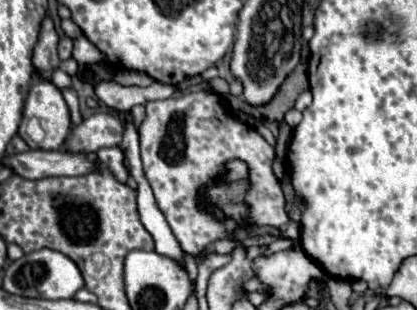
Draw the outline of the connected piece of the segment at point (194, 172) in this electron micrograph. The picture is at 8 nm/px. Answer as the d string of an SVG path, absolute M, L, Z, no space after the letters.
M203 91L183 93L163 101L151 101L145 109L147 117L139 127L143 169L147 171L147 181L153 189L155 201L185 253L196 256L215 239L229 237L229 231L237 227L231 219L219 221L213 217L201 201L201 191L223 171L225 161L235 157L243 159L251 167L247 225L279 229L289 223L283 187L271 171L271 161L267 161L275 159L275 147L271 147L253 127L225 113L219 95L209 95Z

